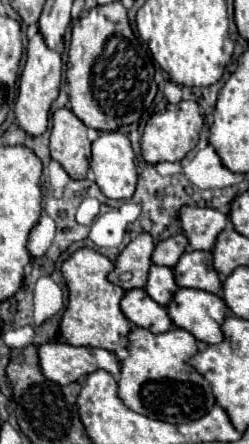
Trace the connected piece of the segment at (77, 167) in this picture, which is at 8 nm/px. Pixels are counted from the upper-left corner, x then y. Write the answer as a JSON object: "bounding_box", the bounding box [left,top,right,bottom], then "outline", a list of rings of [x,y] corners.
{"bounding_box":[51,108,91,180],"outline":[[[69,108],[55,110],[51,122],[51,158],[57,160],[71,178],[81,180],[89,170],[89,156],[91,156],[91,142],[87,138],[87,126]]]}

